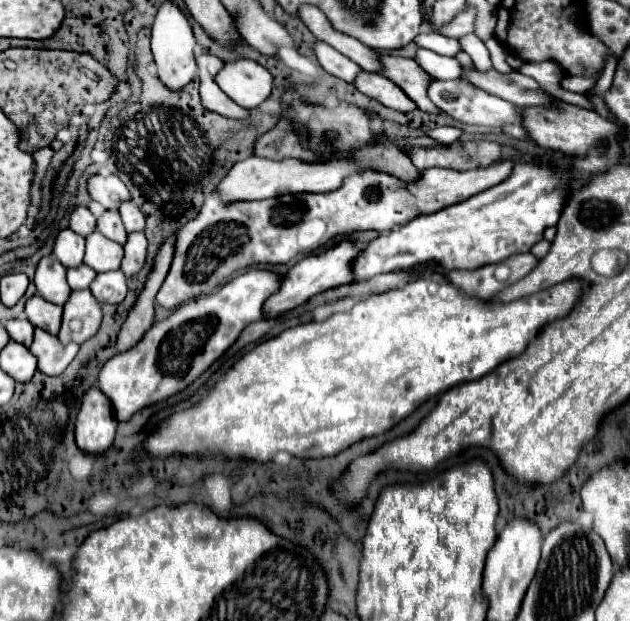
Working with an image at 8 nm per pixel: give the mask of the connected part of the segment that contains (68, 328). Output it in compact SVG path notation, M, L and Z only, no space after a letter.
M72 290L68 302L64 304L62 328L58 332L58 338L64 344L68 342L82 344L98 332L100 320L102 320L102 306L92 296L92 292Z

